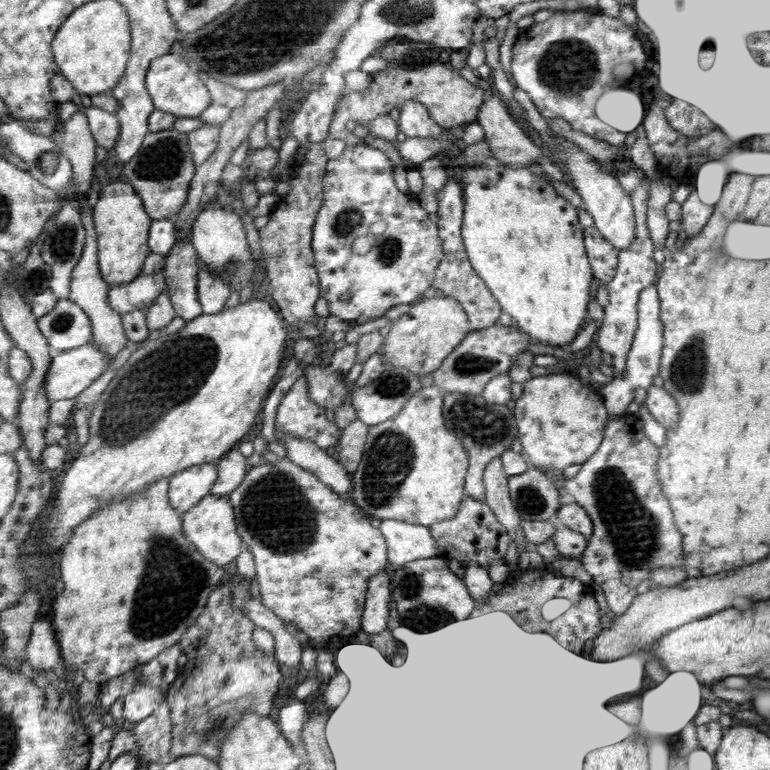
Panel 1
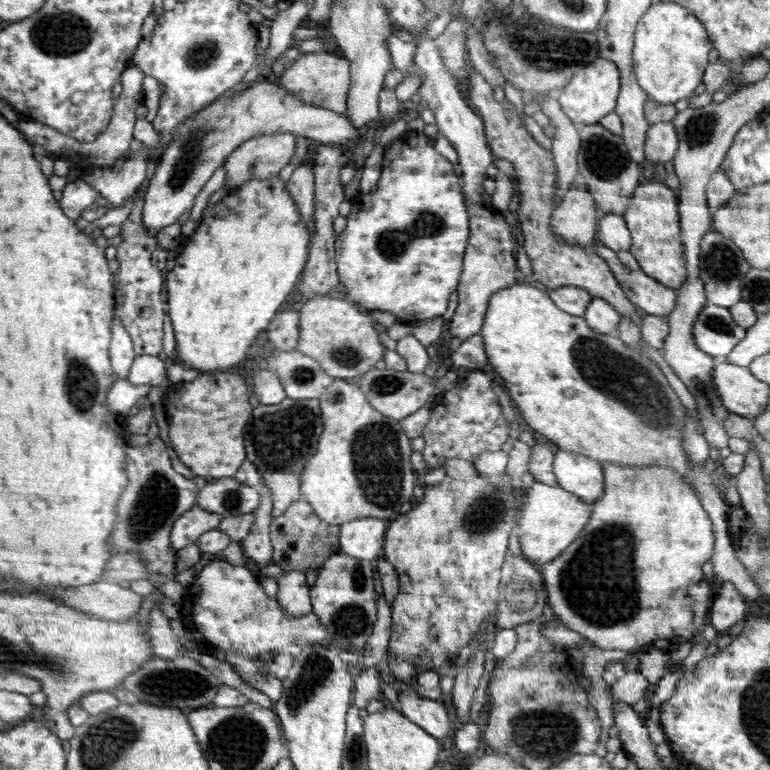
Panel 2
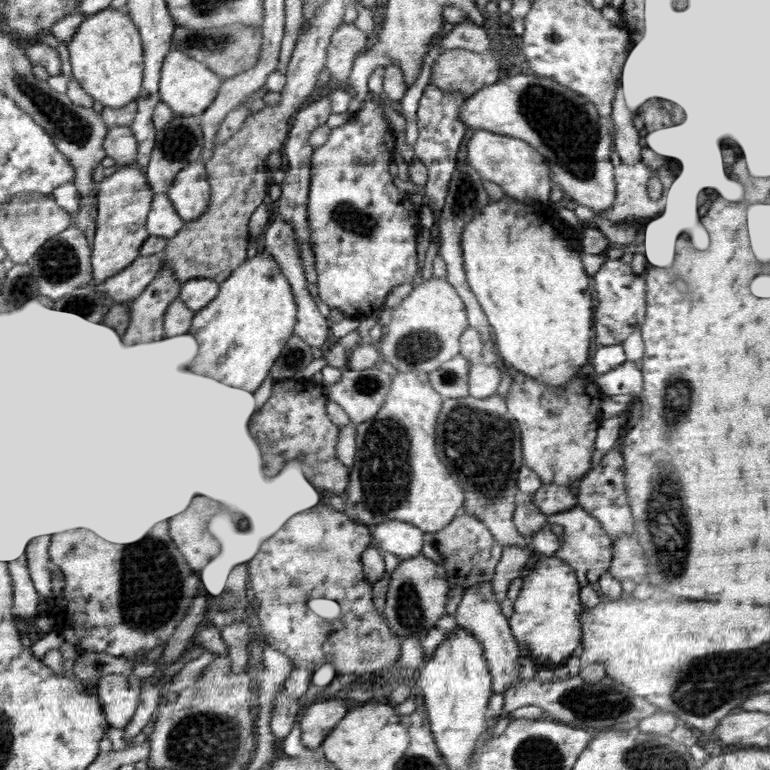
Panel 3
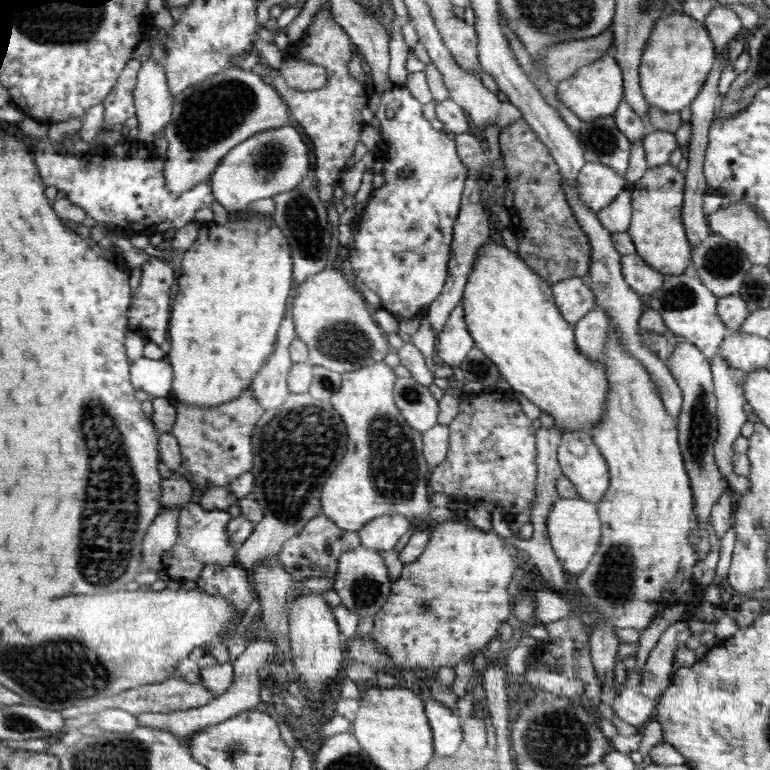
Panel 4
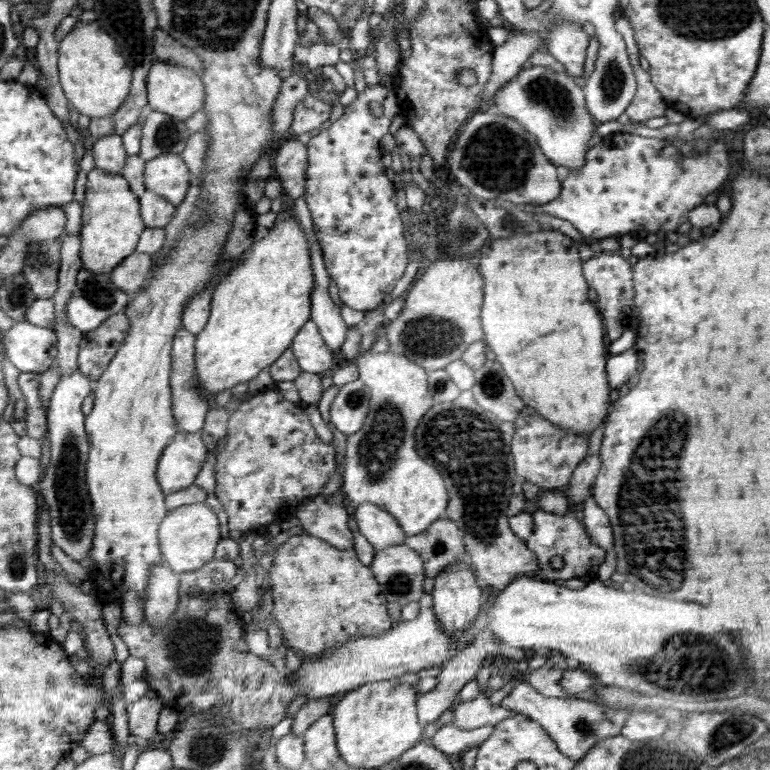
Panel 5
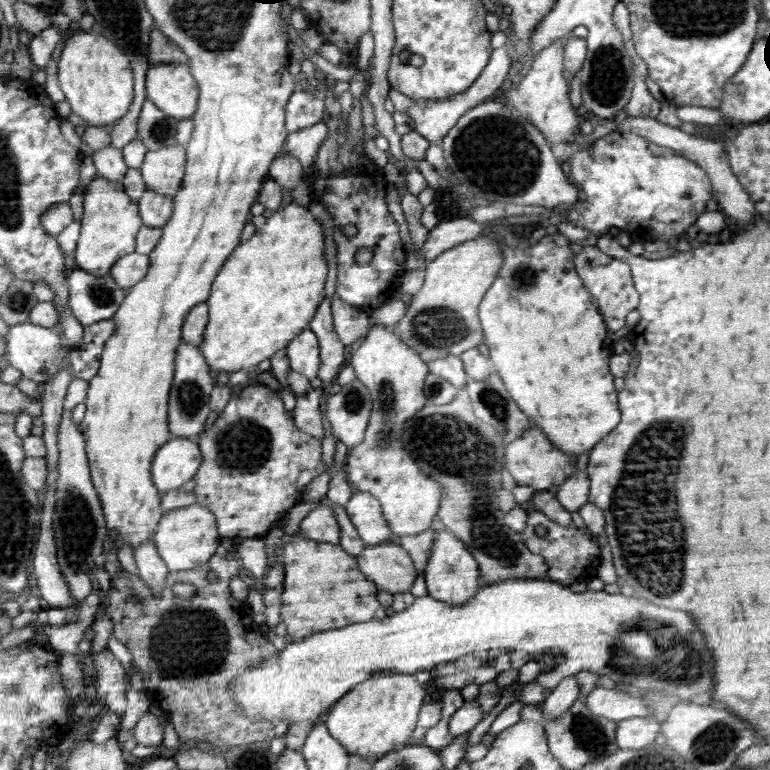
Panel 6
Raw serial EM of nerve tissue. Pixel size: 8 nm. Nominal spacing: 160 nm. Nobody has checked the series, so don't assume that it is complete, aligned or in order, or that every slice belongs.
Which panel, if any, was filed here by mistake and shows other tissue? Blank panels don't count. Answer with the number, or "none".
none

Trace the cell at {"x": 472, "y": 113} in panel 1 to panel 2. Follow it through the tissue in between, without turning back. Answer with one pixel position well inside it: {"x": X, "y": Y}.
{"x": 321, "y": 79}

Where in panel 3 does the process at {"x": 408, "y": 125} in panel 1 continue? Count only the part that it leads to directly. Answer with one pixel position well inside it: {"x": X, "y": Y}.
{"x": 414, "y": 14}

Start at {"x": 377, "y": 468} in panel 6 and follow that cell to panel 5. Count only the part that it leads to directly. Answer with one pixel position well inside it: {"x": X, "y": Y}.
{"x": 381, "y": 467}

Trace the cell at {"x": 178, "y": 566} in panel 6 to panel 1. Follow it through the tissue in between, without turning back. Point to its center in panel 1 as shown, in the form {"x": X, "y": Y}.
{"x": 212, "y": 524}

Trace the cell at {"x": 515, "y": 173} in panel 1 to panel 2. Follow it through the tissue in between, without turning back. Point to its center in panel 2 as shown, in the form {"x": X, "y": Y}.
{"x": 233, "y": 274}

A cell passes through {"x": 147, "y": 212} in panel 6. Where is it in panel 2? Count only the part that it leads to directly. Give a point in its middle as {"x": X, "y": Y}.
{"x": 613, "y": 233}

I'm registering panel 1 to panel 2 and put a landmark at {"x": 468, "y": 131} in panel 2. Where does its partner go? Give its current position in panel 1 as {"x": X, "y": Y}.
{"x": 309, "y": 131}

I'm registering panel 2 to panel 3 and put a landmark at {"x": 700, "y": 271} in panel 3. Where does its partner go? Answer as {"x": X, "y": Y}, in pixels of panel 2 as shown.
{"x": 60, "y": 273}

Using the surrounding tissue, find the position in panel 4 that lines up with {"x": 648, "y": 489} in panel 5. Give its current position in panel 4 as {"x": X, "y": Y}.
{"x": 121, "y": 489}

